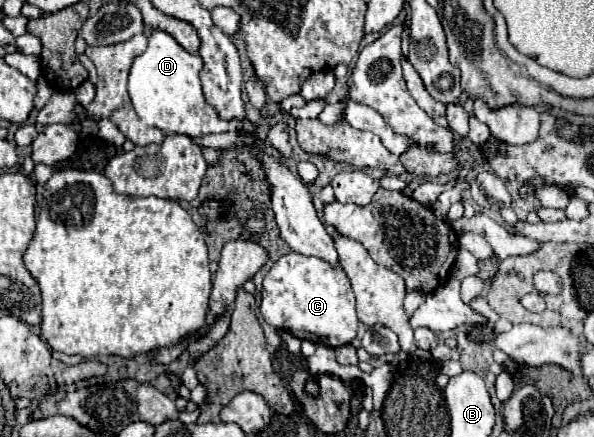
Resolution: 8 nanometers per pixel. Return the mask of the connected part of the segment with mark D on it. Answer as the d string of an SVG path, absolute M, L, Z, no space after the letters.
M153 31L147 49L135 57L129 73L129 95L137 115L151 127L165 131L165 135L203 137L207 133L223 133L235 129L255 131L255 125L245 121L221 121L211 105L205 103L201 93L199 71L203 61L199 55L185 51L169 33Z

